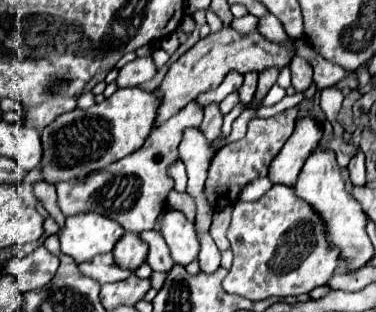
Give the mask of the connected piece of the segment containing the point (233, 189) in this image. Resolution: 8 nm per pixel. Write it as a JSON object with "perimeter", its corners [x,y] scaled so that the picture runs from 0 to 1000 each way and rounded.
{"perimeter":[[[771,346],[771,353],[755,353],[734,372],[723,372],[723,378],[670,378],[665,410],[644,449],[601,462],[596,474],[585,474],[569,494],[559,538],[553,538],[553,577],[543,596],[543,628],[569,673],[628,654],[638,635],[638,615],[654,590],[713,558],[718,519],[729,513],[729,500],[750,481],[750,468],[782,423],[787,372],[793,372],[793,353]]]}

